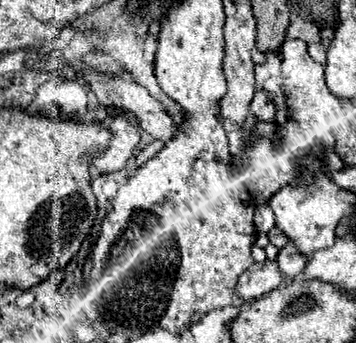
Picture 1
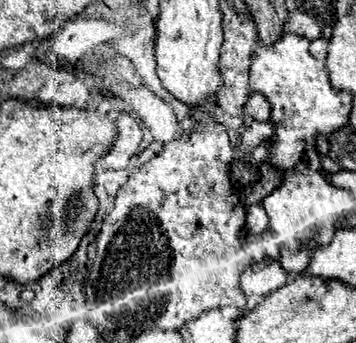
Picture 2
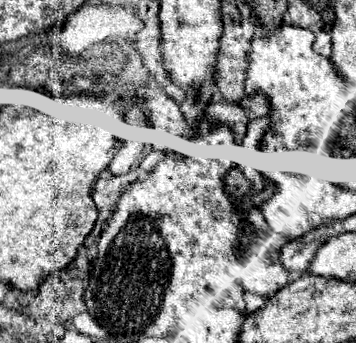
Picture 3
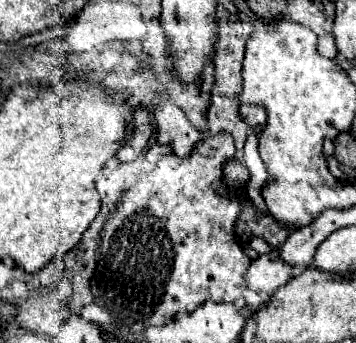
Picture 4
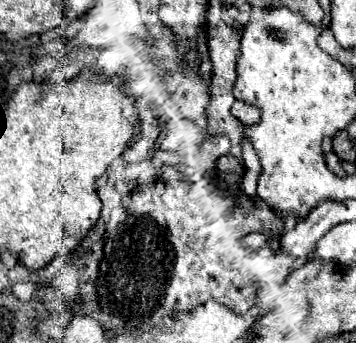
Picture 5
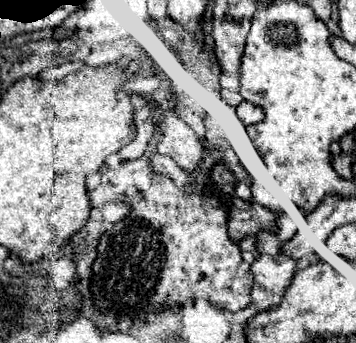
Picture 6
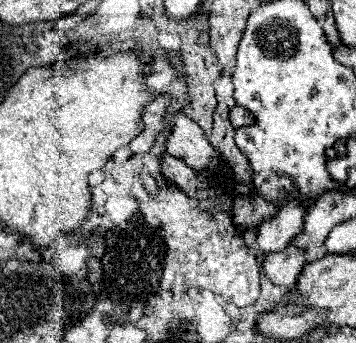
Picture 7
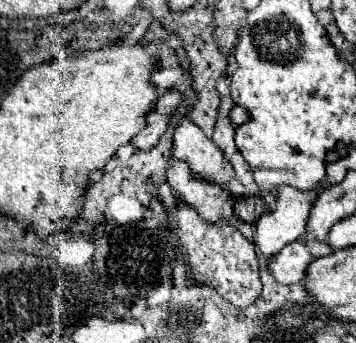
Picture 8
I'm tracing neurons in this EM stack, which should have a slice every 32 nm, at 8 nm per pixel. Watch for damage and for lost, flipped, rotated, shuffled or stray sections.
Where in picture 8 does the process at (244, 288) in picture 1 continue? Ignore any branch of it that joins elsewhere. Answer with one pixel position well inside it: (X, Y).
(289, 267)

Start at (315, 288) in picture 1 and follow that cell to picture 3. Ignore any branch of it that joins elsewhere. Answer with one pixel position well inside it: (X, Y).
(314, 313)

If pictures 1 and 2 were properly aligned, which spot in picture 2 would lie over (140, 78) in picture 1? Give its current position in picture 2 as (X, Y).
(140, 77)

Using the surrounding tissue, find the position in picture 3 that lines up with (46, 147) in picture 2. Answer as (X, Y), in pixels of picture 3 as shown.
(46, 158)

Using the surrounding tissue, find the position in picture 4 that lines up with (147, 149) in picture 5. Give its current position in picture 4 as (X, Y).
(145, 145)

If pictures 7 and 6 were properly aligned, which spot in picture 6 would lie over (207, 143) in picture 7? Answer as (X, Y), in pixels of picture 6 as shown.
(201, 147)

